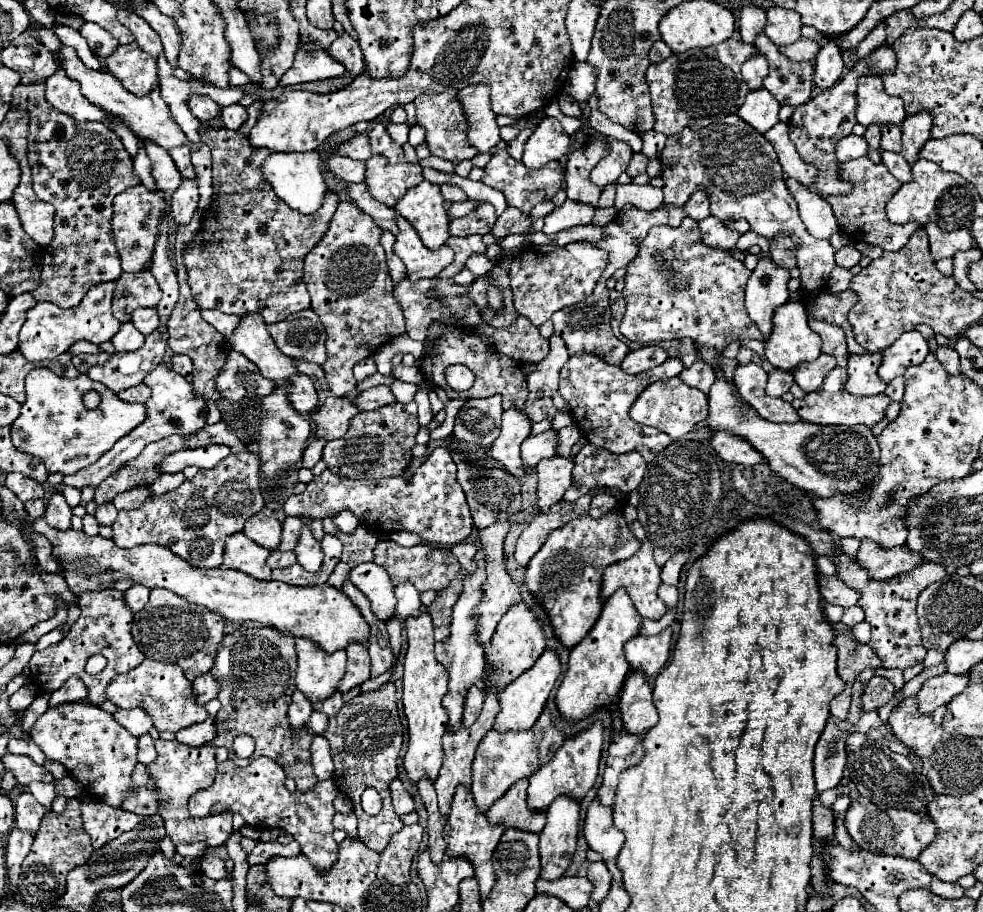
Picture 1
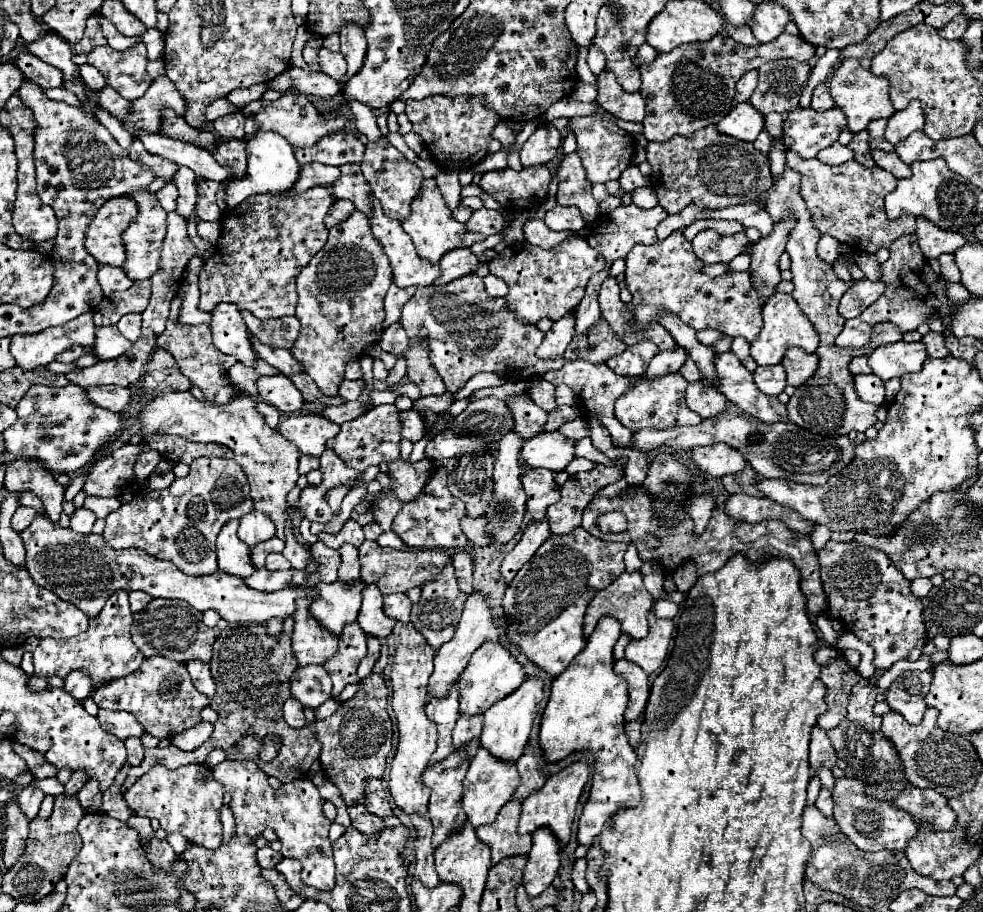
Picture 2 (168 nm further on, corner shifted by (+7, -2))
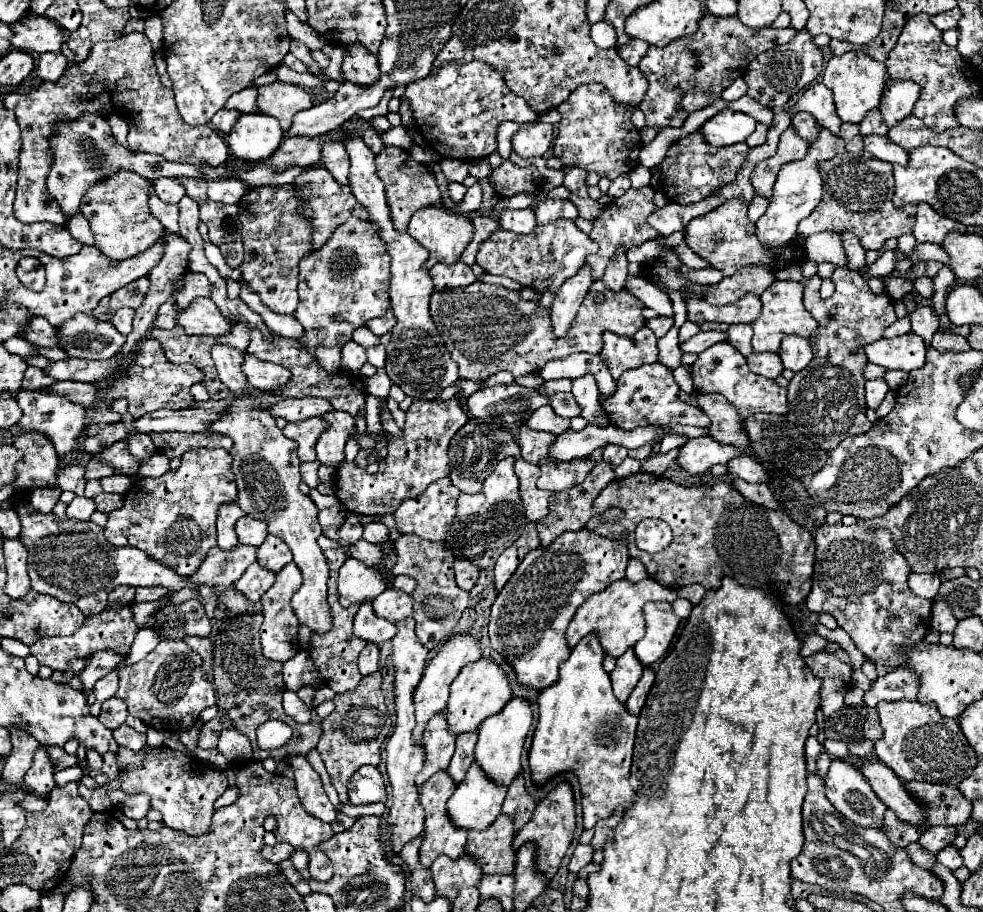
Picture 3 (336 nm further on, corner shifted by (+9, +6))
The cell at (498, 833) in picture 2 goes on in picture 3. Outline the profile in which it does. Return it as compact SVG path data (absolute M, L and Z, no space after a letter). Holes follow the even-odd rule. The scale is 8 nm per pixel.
M500 814L496 822L492 822L486 830L468 832L466 852L480 860L484 874L512 874L514 864L516 864L516 850L512 846L512 840L514 840L514 820L510 820L510 816L506 814Z

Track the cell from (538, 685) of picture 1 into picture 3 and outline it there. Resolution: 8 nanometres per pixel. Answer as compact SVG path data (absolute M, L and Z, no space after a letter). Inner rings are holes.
M514 696L500 714L494 714L492 718L484 720L478 728L478 744L476 744L476 762L482 766L482 770L496 778L502 784L510 784L516 774L520 772L520 756L522 756L522 746L524 738L532 726L532 708L526 698Z

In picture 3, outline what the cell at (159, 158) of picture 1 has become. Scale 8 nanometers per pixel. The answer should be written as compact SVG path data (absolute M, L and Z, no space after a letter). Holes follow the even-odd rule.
M160 178L160 180L156 180L154 190L156 190L158 198L162 202L168 202L168 204L178 204L180 198L186 194L184 186L176 178Z

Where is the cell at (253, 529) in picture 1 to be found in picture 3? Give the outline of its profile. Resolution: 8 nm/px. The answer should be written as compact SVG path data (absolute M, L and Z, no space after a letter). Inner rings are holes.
M246 514L236 522L236 534L242 544L260 546L264 542L264 538L268 536L268 526L264 526L264 522Z

